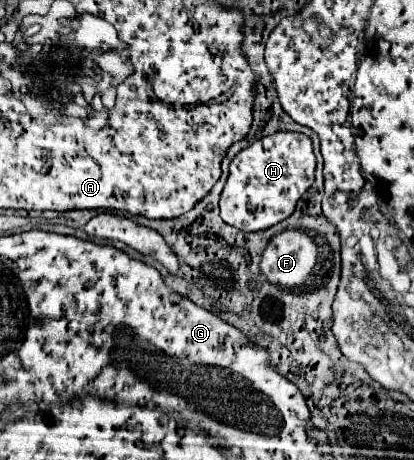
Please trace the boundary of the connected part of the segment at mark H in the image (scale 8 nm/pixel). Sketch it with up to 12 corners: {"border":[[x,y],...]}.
{"border":[[308,136],[240,150],[220,216],[242,232],[286,220],[314,182]]}

